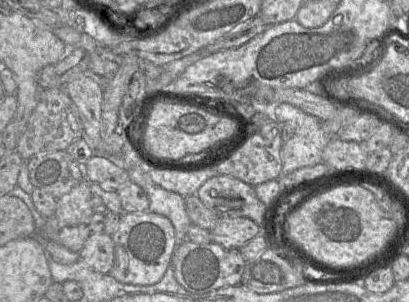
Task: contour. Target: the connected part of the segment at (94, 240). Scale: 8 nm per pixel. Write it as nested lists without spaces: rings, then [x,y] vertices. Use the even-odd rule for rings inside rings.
[[[104,232],[91,233],[79,252],[79,259],[94,270],[108,274],[114,264],[114,243],[111,236]]]

